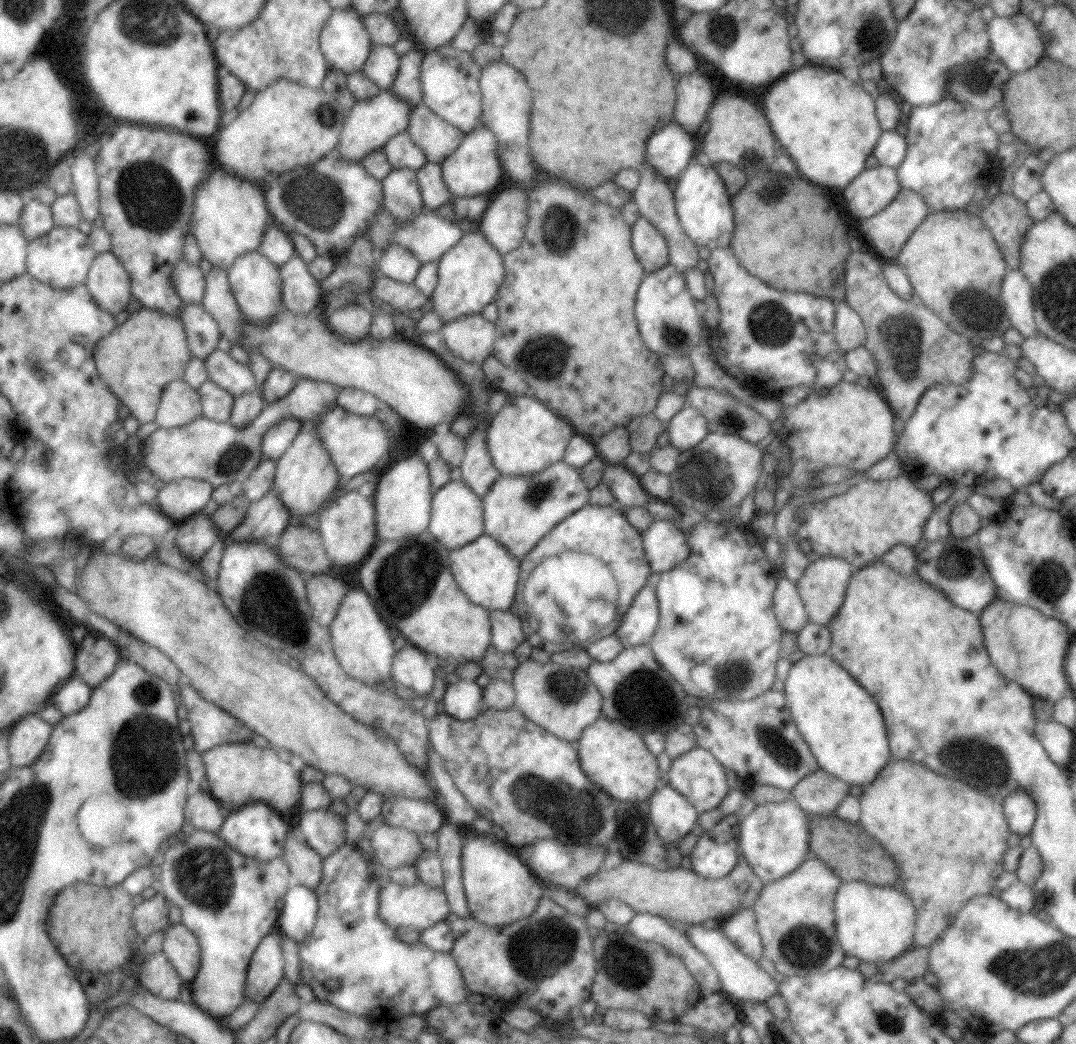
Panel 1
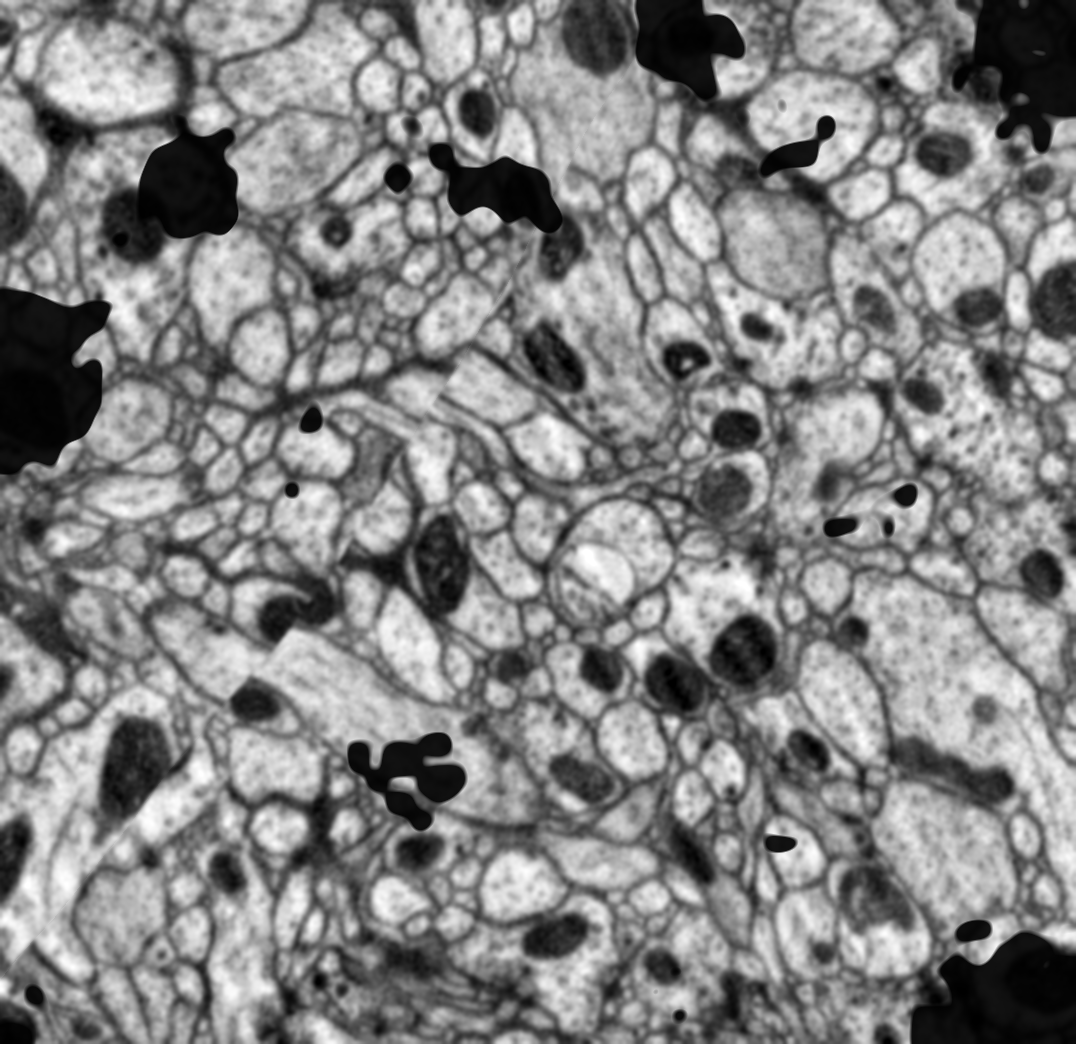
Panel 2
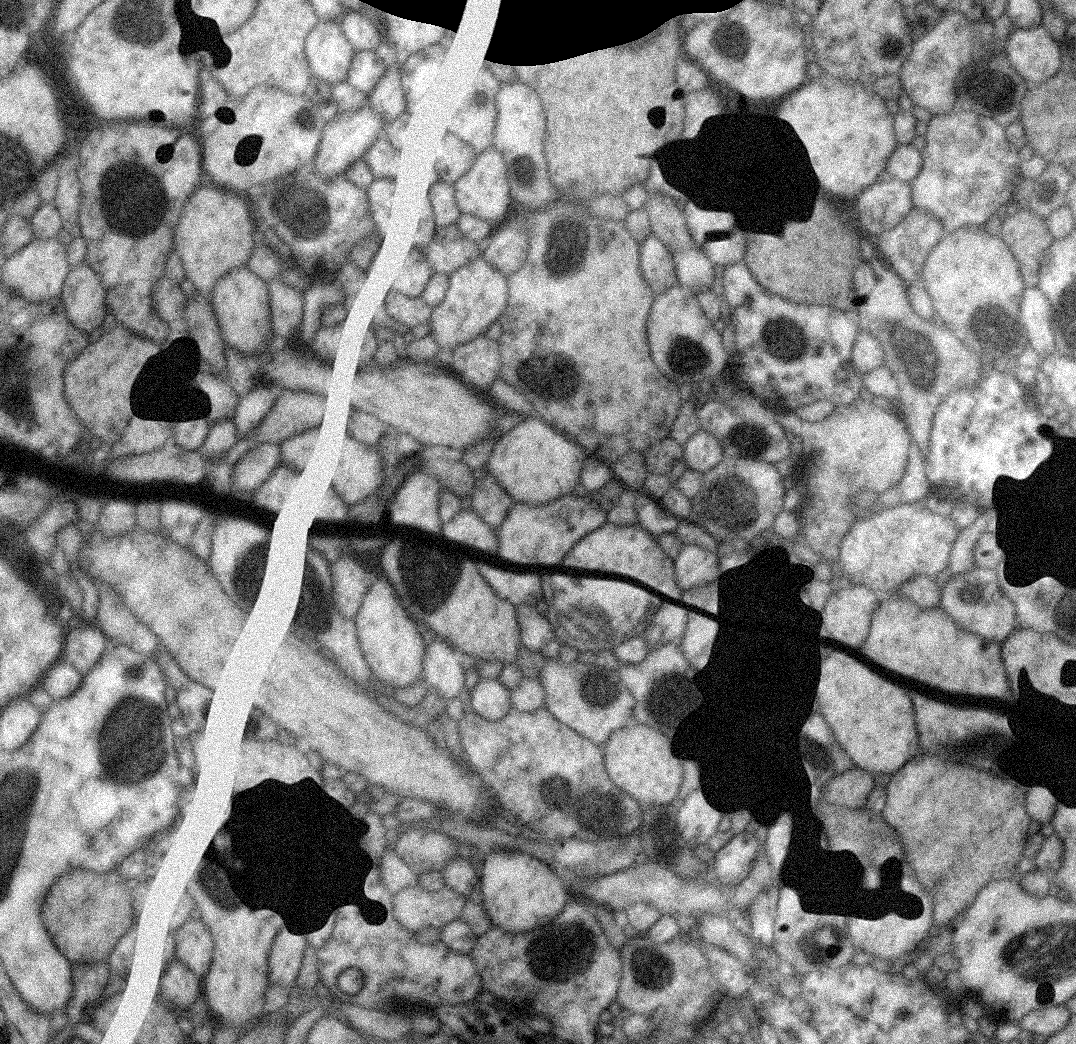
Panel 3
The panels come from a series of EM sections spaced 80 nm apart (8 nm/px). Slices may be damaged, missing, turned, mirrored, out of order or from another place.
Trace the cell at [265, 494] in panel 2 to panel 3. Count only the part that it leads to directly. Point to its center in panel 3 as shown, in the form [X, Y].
[255, 470]

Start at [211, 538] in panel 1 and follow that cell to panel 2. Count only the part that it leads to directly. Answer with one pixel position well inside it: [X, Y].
[186, 573]

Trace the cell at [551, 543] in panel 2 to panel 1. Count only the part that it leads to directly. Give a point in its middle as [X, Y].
[518, 510]

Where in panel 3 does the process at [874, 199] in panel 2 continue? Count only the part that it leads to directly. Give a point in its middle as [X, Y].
[884, 205]

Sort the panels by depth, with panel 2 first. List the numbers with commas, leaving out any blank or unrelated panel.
2, 3, 1

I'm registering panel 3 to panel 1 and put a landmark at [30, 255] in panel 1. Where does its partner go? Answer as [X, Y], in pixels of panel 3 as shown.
[6, 264]

